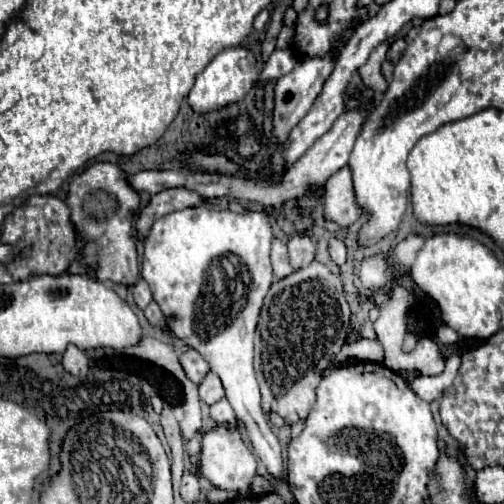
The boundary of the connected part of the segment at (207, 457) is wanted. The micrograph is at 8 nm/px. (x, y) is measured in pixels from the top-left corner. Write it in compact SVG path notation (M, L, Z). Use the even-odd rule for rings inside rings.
M218 425L214 431L204 433L200 469L202 469L202 475L210 481L210 485L224 491L236 491L236 495L244 499L250 495L250 485L256 475L256 457L248 441L242 437L240 429L230 431L224 425Z

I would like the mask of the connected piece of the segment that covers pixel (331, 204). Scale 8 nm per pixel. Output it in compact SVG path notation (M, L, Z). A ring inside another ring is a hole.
M344 167L324 185L324 219L346 229L356 219L360 219L360 215L362 211L356 205L352 187L352 171L350 167Z

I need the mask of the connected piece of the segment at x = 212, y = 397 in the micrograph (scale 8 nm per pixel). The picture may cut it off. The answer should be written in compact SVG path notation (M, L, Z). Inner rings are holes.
M208 373L206 379L200 383L200 399L208 405L214 405L216 401L224 399L224 387L216 373Z

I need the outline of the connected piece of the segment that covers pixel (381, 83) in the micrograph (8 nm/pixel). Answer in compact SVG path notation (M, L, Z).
M388 41L382 43L382 45L372 53L372 57L368 59L368 63L366 63L364 67L360 67L360 77L362 77L364 85L370 87L370 89L374 89L376 93L382 93L382 91L386 89L386 79L384 79L382 73L380 73L380 65L382 65L382 61L384 61L384 57L386 57L388 47L390 47Z

